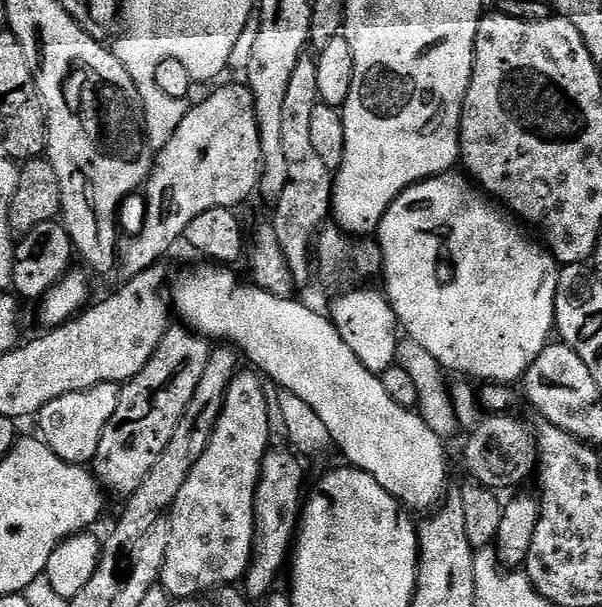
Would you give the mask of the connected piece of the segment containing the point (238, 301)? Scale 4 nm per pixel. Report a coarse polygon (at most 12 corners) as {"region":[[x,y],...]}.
{"region":[[202,264],[173,291],[320,416],[403,507],[446,480],[443,439],[325,313]]}

